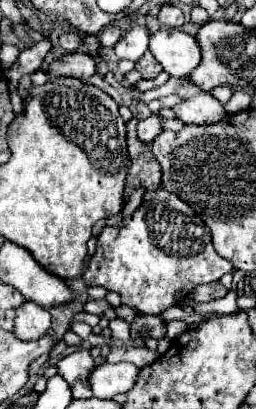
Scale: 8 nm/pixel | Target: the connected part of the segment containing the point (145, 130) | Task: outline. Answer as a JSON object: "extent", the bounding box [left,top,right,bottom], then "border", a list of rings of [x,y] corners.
{"extent":[137,114,159,142],"border":[[[151,114],[149,118],[145,118],[145,120],[141,120],[139,122],[139,128],[137,128],[137,134],[139,134],[139,138],[143,140],[143,142],[153,142],[153,138],[159,134],[157,132],[157,114]]]}

